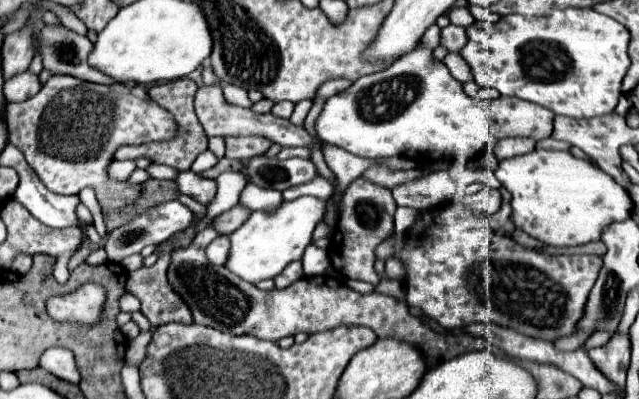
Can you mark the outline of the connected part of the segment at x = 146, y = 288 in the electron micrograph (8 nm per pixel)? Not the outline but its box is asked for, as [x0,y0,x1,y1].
[128,242,192,328]

